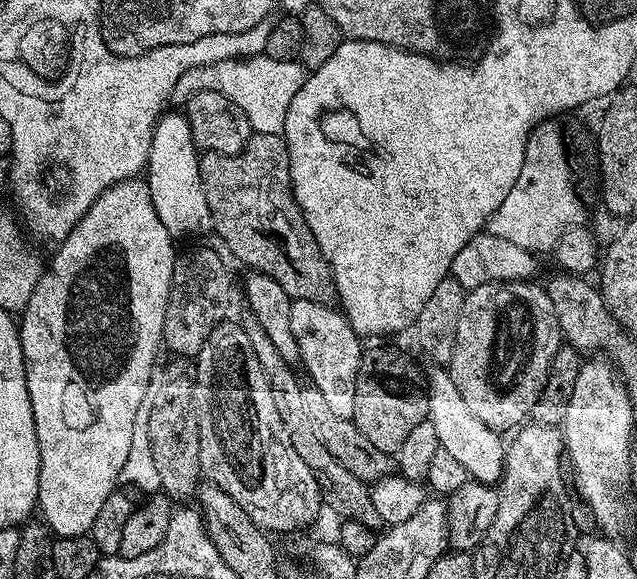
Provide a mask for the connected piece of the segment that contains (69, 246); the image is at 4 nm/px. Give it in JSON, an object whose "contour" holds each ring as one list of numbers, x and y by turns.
{"contour":[[141,177,125,178,122,182,112,184,92,203,88,212,68,232,68,236,62,242,57,243,54,259,50,267,43,269,38,275,38,283,28,300,28,304,20,312,20,325,18,335,22,341,24,352,24,368,26,369,26,383,28,384,28,396,32,400,32,420,36,420,36,440,40,444,40,484,38,485,38,505,41,521,50,528,51,535,60,538,71,538,81,534,89,535,92,528,92,520,100,512,104,500,108,500,110,494,115,493,118,486,120,468,132,456,132,432,140,422,143,413,142,401,150,390,150,377,154,374,154,361,158,358,158,346,163,345,162,329,164,328,164,316,166,315,166,301,170,295,170,281,174,271,175,239,168,228,161,223,153,207,150,187]]}

